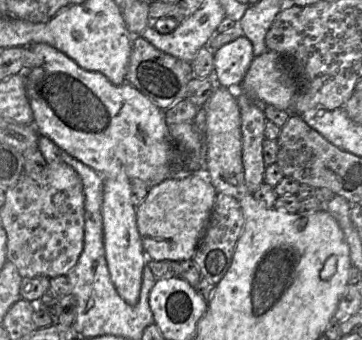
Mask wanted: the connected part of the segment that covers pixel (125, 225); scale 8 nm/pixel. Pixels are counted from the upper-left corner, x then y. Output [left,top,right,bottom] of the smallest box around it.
[103,172,147,306]

